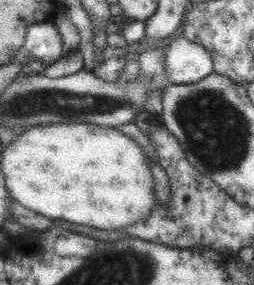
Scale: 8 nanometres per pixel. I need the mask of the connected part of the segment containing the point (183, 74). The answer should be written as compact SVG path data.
M177 34L165 48L168 85L196 83L214 72L213 56L204 46Z

